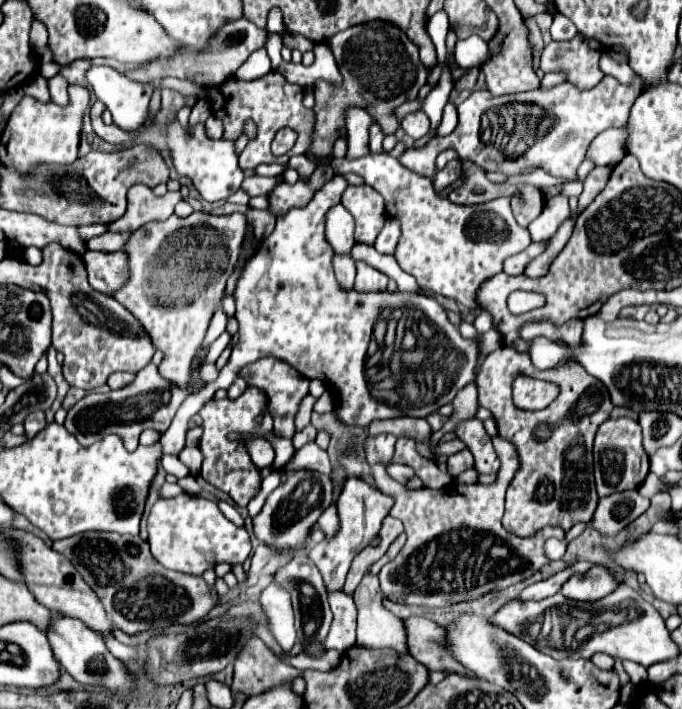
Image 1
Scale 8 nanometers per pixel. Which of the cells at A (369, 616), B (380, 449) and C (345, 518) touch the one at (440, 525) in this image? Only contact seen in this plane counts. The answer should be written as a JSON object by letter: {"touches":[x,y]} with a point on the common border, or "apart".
{"A":{"touches":[380,587]},"B":{"touches":[380,465]},"C":{"touches":[387,496]}}

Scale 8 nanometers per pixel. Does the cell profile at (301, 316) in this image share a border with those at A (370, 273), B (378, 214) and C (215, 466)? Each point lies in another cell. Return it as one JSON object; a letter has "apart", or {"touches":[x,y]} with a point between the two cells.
{"A":{"touches":[368,292]},"B":{"touches":[342,193]},"C":{"touches":[203,403]}}

